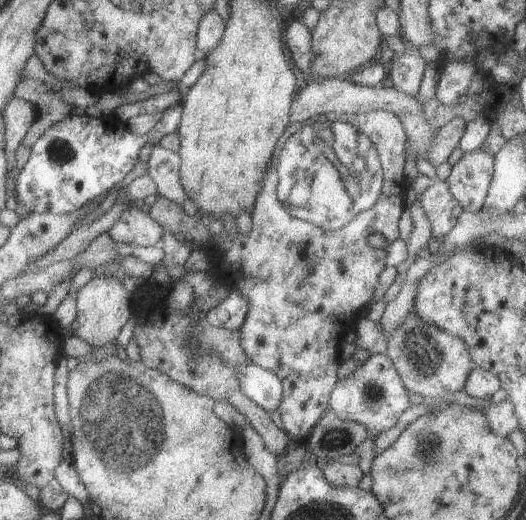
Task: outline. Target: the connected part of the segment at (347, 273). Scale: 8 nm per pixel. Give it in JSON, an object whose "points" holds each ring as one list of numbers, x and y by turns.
{"points":[[374,111,371,114,351,116,327,113,322,119,351,123,359,133,371,139,378,148,377,154,384,173,383,187,377,203,372,209,357,215,343,228,327,231,287,213,277,195,278,175,271,163,265,171,263,183,250,212,252,228,249,234,239,232,234,237,227,233,228,229,223,231,223,235,211,234,198,215,187,215,182,205,161,195,157,196,149,211,155,223,172,232,181,243,187,243,191,250,205,251,208,244,208,261,213,265,219,280,229,288,237,289,249,301,247,318,239,329,241,347,251,364,263,367,281,379,283,399,277,410,283,420,283,430,297,441,307,437,330,409,331,391,339,380,337,370,342,360,341,347,346,335,354,331,356,323,373,299,379,275,386,267,386,249,373,249,367,243,367,237,372,233,380,233,389,244,399,238,398,226,405,207,403,195,410,186,405,174,407,137,398,118,394,118,389,112]]}

